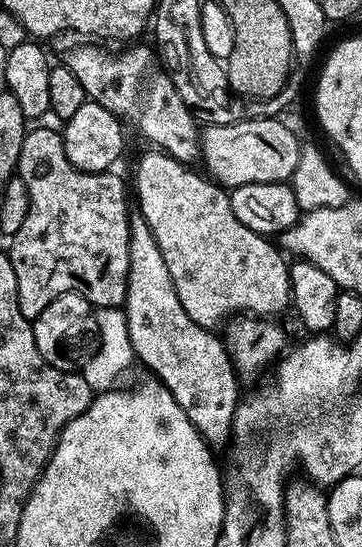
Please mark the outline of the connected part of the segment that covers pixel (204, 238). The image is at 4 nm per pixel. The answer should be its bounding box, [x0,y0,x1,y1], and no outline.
[133,152,291,331]

